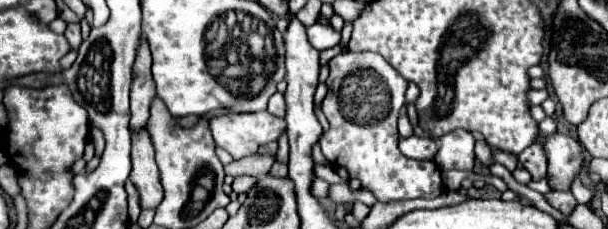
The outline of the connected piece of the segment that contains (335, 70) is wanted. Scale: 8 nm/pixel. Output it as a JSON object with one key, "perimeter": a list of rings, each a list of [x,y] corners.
{"perimeter":[[[346,53],[336,55],[328,61],[330,75],[328,75],[328,95],[324,97],[322,111],[330,123],[330,131],[320,137],[320,147],[324,157],[334,167],[346,167],[350,179],[358,179],[362,189],[370,191],[378,201],[398,201],[398,199],[434,199],[444,193],[442,171],[432,161],[414,161],[404,157],[398,151],[398,115],[404,107],[404,93],[408,81],[378,53]]]}

